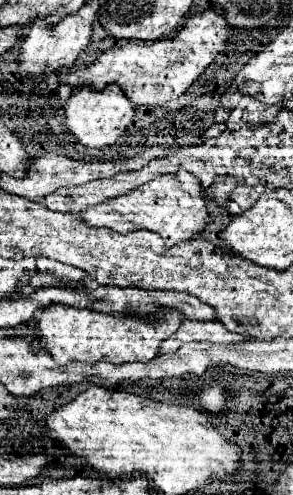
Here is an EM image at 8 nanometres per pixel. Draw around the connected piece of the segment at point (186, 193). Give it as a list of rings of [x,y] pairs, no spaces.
[[[180,170],[176,174],[158,176],[132,192],[110,198],[98,206],[88,206],[86,210],[80,212],[80,218],[88,226],[106,226],[120,234],[126,234],[126,232],[138,230],[138,228],[146,228],[146,230],[158,232],[164,238],[166,246],[174,246],[180,240],[192,238],[192,234],[204,230],[204,226],[210,220],[206,202],[202,198],[200,180],[194,178],[186,170]]]

